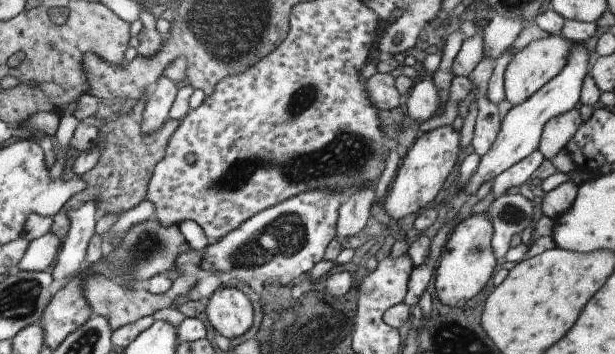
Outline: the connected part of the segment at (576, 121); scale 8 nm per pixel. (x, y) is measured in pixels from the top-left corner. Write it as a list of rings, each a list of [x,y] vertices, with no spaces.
[[[569,110],[567,114],[561,114],[557,118],[551,118],[541,134],[541,142],[538,151],[544,159],[550,160],[565,149],[567,142],[575,136],[582,124],[580,110]]]

